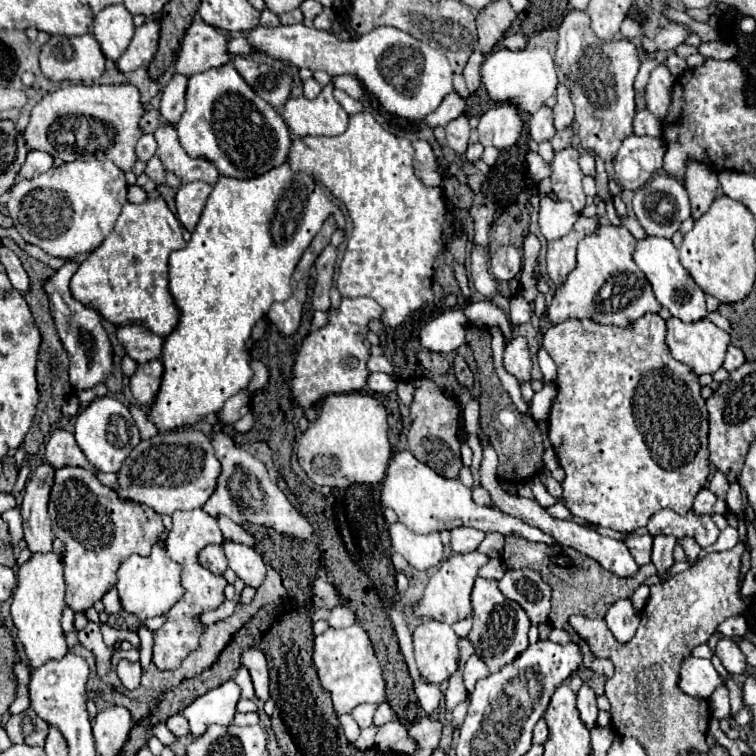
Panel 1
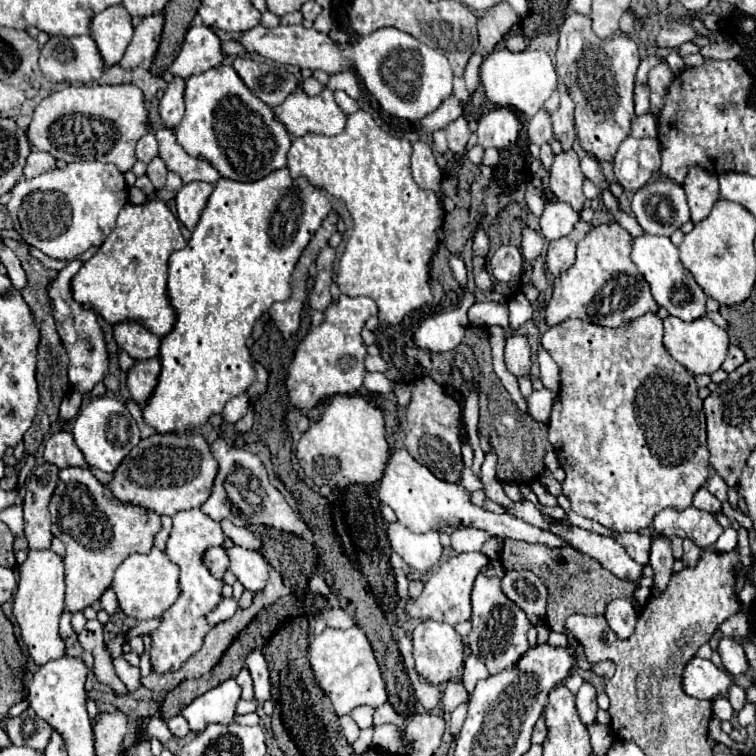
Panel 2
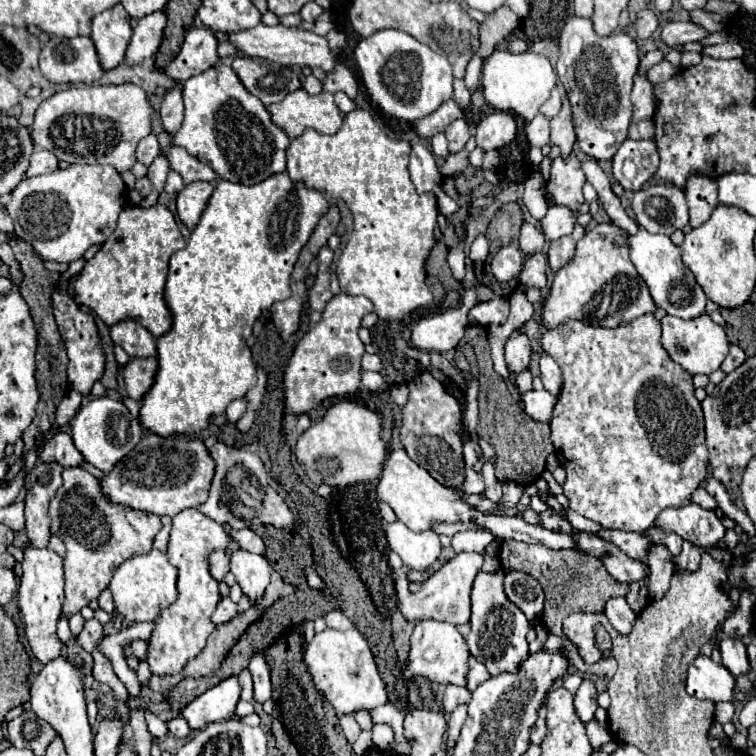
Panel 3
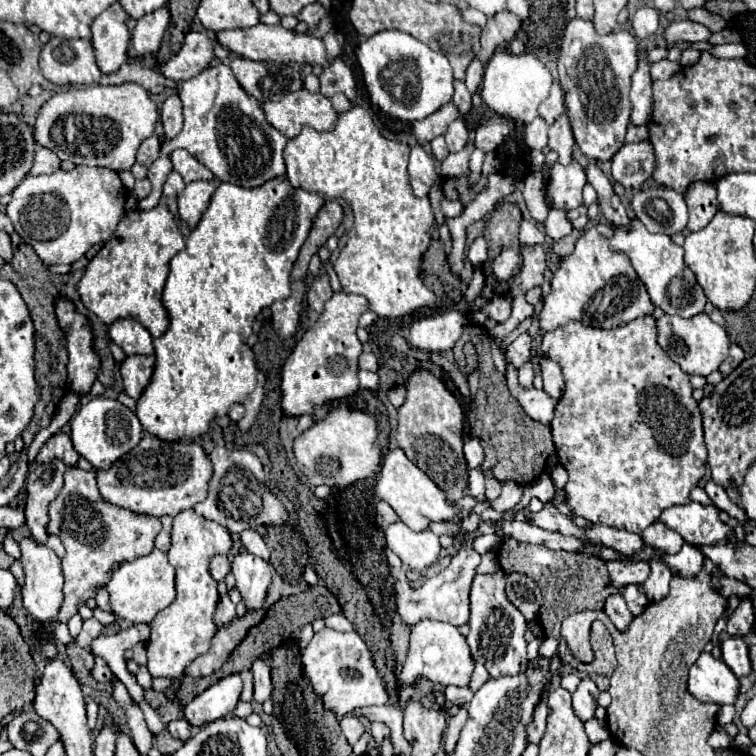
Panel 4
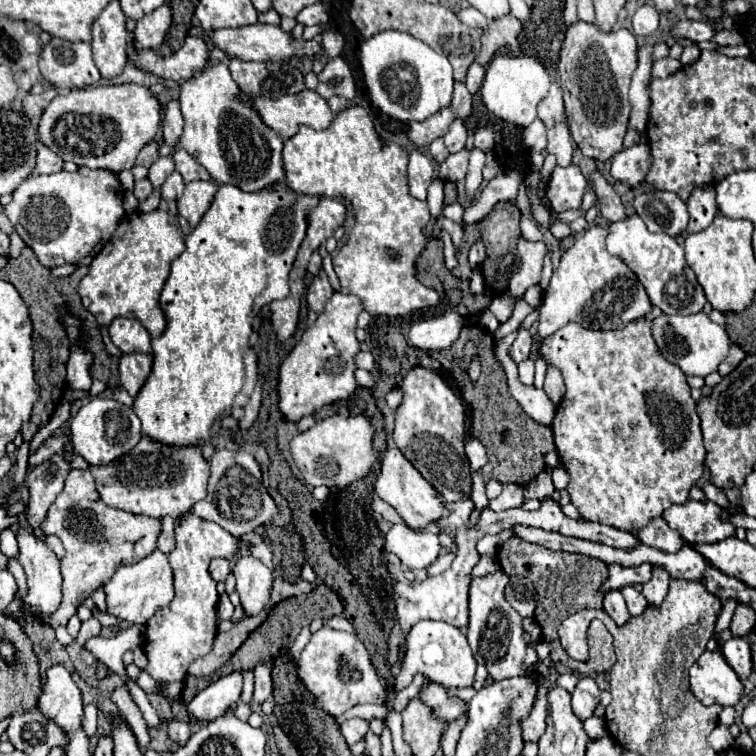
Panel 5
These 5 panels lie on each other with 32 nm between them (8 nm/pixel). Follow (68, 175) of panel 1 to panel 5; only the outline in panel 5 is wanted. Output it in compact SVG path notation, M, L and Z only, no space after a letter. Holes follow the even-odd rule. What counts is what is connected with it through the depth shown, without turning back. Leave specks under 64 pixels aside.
M80 166L76 172L62 170L50 176L28 176L14 190L14 198L4 212L38 260L46 268L54 268L74 264L88 256L96 244L110 240L126 214L122 208L124 194L118 194L120 180L114 172Z

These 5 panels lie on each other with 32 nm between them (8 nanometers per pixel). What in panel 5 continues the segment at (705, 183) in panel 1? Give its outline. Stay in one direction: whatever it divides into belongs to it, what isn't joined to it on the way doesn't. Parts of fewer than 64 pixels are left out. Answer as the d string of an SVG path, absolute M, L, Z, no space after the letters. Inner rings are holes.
M714 186L694 188L690 192L686 204L688 204L688 212L690 212L690 222L688 222L688 232L690 234L704 230L714 220L714 216L718 214Z

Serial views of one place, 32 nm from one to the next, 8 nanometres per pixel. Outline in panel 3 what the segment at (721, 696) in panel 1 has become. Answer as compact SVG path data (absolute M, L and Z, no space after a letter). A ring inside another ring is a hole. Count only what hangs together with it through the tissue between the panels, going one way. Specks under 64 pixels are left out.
M716 702L716 712L714 712L714 716L716 716L716 720L718 720L720 724L730 722L732 716L734 716L734 706L732 706L730 702Z

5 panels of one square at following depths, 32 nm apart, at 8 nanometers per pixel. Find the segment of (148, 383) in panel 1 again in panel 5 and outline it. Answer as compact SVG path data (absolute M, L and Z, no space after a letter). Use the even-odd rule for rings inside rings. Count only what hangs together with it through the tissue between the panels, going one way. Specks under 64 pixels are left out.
M124 354L120 358L120 380L130 396L136 396L146 384L152 372L152 360L154 358L150 354Z

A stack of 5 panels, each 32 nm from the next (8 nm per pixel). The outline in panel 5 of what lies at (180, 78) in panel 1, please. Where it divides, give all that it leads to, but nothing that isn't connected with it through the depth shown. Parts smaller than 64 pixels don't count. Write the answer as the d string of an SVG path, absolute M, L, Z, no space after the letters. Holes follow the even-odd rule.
M170 100L164 106L164 144L174 144L182 132L184 120L180 112L180 102Z

